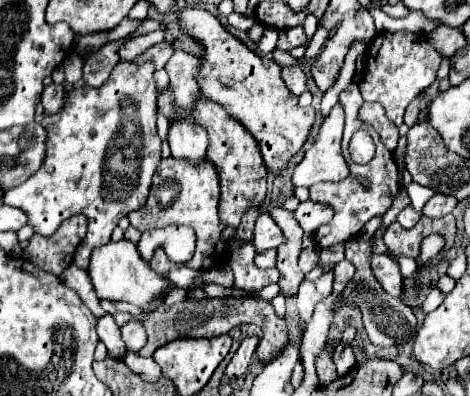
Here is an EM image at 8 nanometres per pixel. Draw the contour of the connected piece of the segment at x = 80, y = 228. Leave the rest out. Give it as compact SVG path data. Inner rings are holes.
M76 214L64 220L64 224L60 224L60 228L52 236L34 234L28 248L24 248L24 258L44 272L52 272L58 276L72 264L74 250L86 236L86 224L86 216Z

